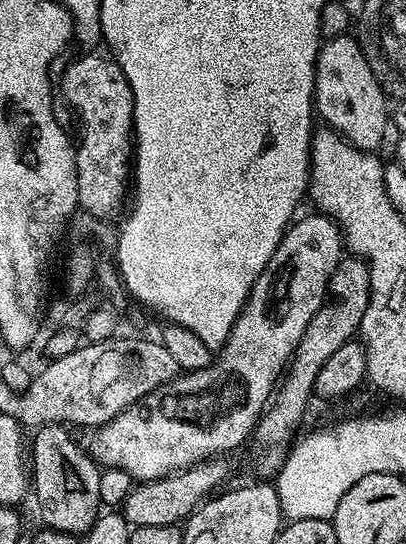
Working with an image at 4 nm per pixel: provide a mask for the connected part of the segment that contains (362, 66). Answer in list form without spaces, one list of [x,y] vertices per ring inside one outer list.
[[[354,37],[328,38],[315,61],[314,109],[326,125],[343,135],[358,150],[378,151],[389,129],[389,104],[379,80],[374,78],[366,56]]]

